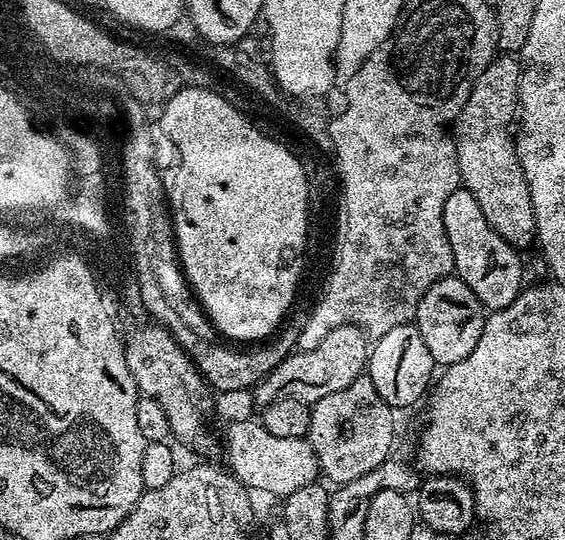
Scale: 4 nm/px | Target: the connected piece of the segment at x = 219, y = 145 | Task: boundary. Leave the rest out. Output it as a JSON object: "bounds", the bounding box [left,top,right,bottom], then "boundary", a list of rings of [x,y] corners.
{"bounds":[160,91,305,341],"boundary":[[[185,91],[185,95],[172,95],[164,107],[160,108],[161,131],[173,142],[177,155],[181,160],[173,167],[173,172],[164,180],[163,190],[167,196],[167,207],[173,211],[173,231],[177,234],[177,251],[181,254],[179,264],[188,279],[192,294],[201,304],[202,310],[209,316],[210,322],[226,340],[241,341],[237,339],[249,339],[245,341],[264,341],[274,334],[282,326],[285,316],[289,312],[285,310],[285,303],[289,303],[289,291],[293,291],[293,282],[297,280],[297,263],[301,263],[301,235],[305,235],[305,179],[301,179],[301,167],[281,151],[281,147],[273,147],[269,139],[261,139],[245,119],[233,115],[221,99],[213,99],[213,95],[205,95],[205,91]]]}

